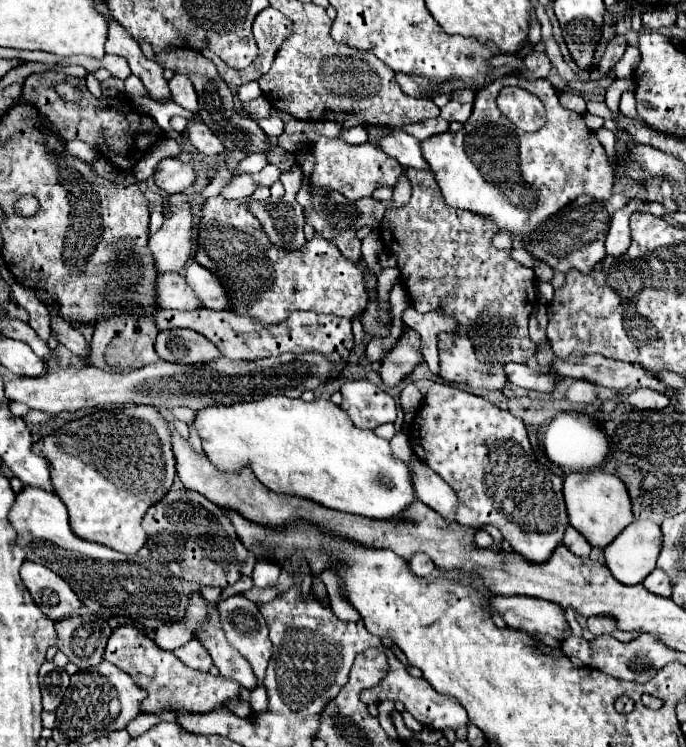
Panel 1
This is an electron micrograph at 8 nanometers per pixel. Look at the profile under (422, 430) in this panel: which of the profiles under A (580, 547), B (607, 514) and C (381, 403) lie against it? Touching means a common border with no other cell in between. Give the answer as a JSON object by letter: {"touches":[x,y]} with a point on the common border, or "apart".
{"A":{"touches":[564,533]},"B":{"touches":[565,503]},"C":"apart"}

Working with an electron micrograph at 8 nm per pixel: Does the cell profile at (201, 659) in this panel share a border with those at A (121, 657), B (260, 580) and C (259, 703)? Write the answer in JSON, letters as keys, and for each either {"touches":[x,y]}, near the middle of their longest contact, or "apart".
{"A":{"touches":[187,664]},"B":"apart","C":"apart"}

